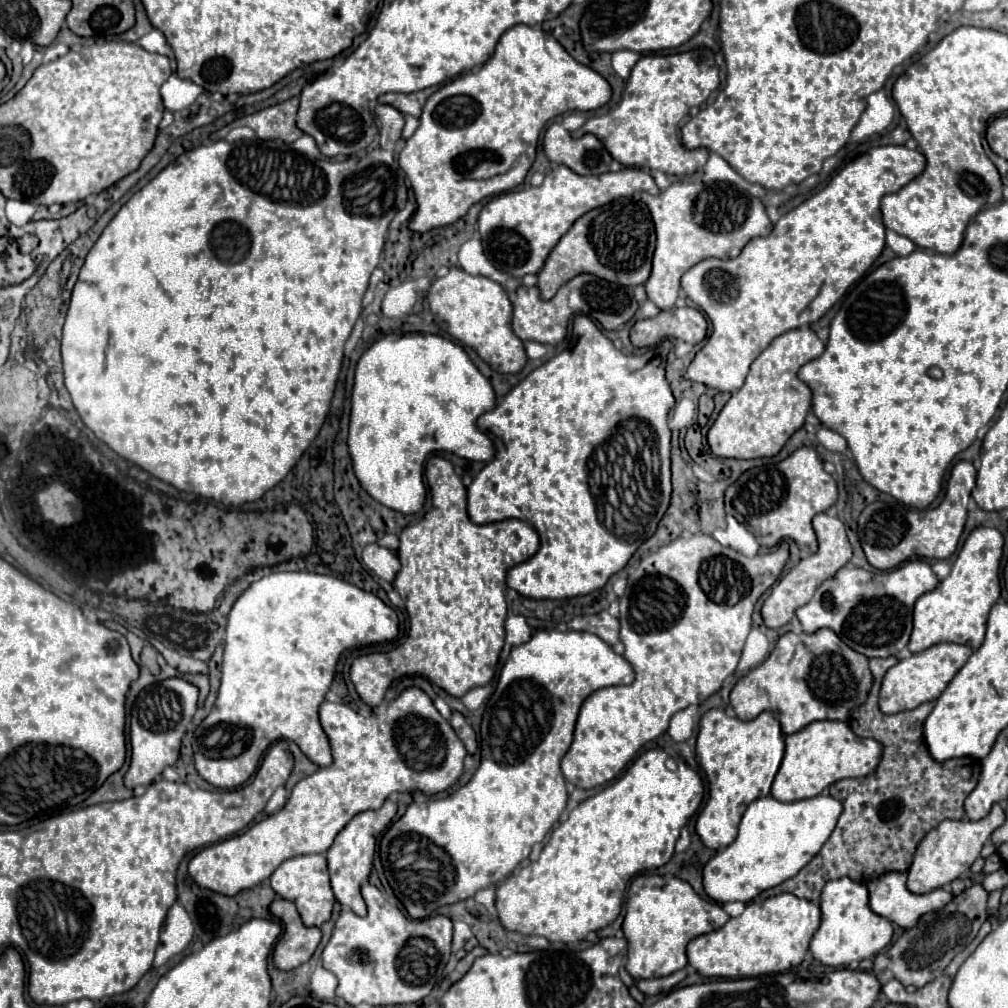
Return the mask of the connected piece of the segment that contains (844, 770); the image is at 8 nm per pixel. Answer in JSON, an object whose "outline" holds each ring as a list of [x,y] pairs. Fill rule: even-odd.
{"outline":[[[814,721],[798,733],[786,735],[786,751],[778,775],[772,783],[772,797],[778,801],[800,801],[816,797],[832,783],[848,777],[874,773],[882,755],[882,745],[874,739],[858,737],[844,721]]]}

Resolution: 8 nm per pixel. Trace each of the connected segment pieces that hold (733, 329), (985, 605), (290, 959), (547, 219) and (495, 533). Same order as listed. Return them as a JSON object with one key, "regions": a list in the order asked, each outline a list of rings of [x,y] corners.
{"regions":[[[[904,145],[874,147],[874,149],[870,149],[868,153],[862,155],[862,161],[856,159],[856,161],[848,163],[848,167],[844,167],[820,193],[812,195],[810,199],[806,199],[804,203],[800,203],[796,209],[792,209],[790,213],[786,213],[784,217],[780,217],[780,221],[774,225],[774,229],[772,229],[772,233],[770,233],[768,237],[756,237],[756,239],[752,239],[752,241],[742,249],[742,253],[740,253],[736,259],[726,259],[726,261],[722,261],[722,259],[704,259],[704,261],[700,261],[698,265],[694,265],[692,269],[688,269],[688,271],[682,275],[682,289],[684,289],[686,295],[698,305],[698,308],[705,313],[713,328],[712,335],[710,335],[710,339],[706,341],[706,345],[704,345],[704,347],[696,353],[696,357],[692,359],[692,363],[690,363],[688,371],[686,371],[686,379],[704,383],[706,387],[716,387],[716,389],[720,389],[720,391],[730,391],[730,393],[738,391],[738,389],[742,387],[742,383],[744,383],[744,377],[748,375],[748,369],[750,369],[752,361],[754,361],[778,335],[782,335],[782,333],[786,333],[786,331],[792,329],[806,326],[798,323],[798,315],[810,305],[810,301],[812,301],[816,295],[820,295],[820,291],[822,291],[822,287],[824,287],[826,283],[828,283],[828,289],[832,289],[832,293],[828,293],[828,295],[834,295],[836,303],[839,302],[849,289],[862,278],[862,275],[872,267],[872,263],[878,259],[878,255],[880,255],[882,249],[884,249],[884,231],[886,231],[886,229],[884,229],[882,211],[880,211],[880,201],[882,201],[882,197],[900,191],[904,185],[908,185],[912,179],[916,179],[916,177],[924,171],[924,167],[926,167],[926,157],[924,157],[918,149],[908,149],[908,147],[904,147]]],[[[978,527],[964,541],[958,559],[952,565],[952,573],[938,583],[930,593],[924,593],[914,607],[914,631],[908,643],[912,653],[922,653],[936,643],[962,643],[978,649],[984,641],[986,621],[992,605],[1000,597],[1000,559],[1004,538],[994,527]]],[[[276,897],[270,905],[270,913],[284,925],[284,933],[274,947],[274,965],[282,971],[290,971],[306,963],[320,943],[320,929],[306,927],[300,919],[296,905],[288,899]]],[[[558,165],[544,177],[540,187],[512,191],[484,205],[478,219],[478,231],[486,257],[512,277],[538,273],[538,269],[542,269],[546,263],[550,249],[554,249],[558,243],[558,237],[562,237],[562,233],[566,233],[566,229],[570,229],[570,225],[574,225],[582,213],[588,213],[590,209],[606,205],[618,197],[632,197],[640,191],[648,191],[650,195],[660,193],[652,175],[644,169],[626,167],[616,173],[578,175],[566,165]]],[[[430,457],[426,461],[426,479],[432,494],[432,509],[412,527],[404,527],[400,533],[400,571],[394,579],[394,587],[400,597],[406,601],[406,609],[410,615],[410,635],[396,653],[390,653],[390,663],[378,661],[376,653],[358,657],[350,667],[350,679],[364,703],[376,707],[392,681],[402,675],[422,675],[438,687],[442,687],[448,695],[462,697],[472,687],[486,685],[496,671],[500,653],[505,642],[505,619],[508,607],[520,599],[520,595],[512,589],[506,591],[506,571],[526,559],[530,559],[538,547],[540,539],[532,525],[520,519],[504,519],[494,523],[477,525],[470,521],[466,511],[466,487],[462,479],[456,475],[454,465],[444,457]]]]}

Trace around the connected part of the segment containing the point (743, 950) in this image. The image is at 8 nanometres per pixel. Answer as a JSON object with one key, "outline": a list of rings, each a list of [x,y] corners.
{"outline":[[[780,893],[764,903],[748,903],[740,917],[732,917],[722,929],[700,935],[688,945],[688,963],[704,977],[758,977],[782,973],[804,961],[812,935],[820,927],[820,907],[798,899],[792,893]]]}

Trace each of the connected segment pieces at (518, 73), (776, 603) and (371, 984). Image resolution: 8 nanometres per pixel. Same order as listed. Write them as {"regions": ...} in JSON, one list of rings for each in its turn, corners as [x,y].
{"regions":[[[[514,25],[500,37],[494,55],[480,69],[468,71],[466,75],[446,83],[428,97],[420,115],[420,127],[400,151],[398,163],[408,175],[418,201],[416,213],[410,221],[410,229],[424,233],[436,227],[452,225],[458,219],[466,217],[474,203],[498,195],[496,177],[502,177],[502,173],[508,173],[510,189],[522,185],[526,177],[516,177],[514,163],[526,151],[526,145],[536,147],[544,125],[566,111],[598,109],[606,105],[610,97],[612,89],[608,81],[594,69],[578,63],[541,25]]],[[[818,513],[814,517],[814,531],[816,531],[816,537],[818,537],[818,551],[806,559],[802,559],[796,567],[790,569],[790,573],[786,577],[782,577],[770,591],[770,595],[766,597],[764,605],[762,605],[762,619],[766,623],[766,627],[772,627],[772,629],[778,629],[782,625],[786,625],[798,607],[806,605],[812,595],[816,593],[816,589],[826,581],[830,579],[840,567],[844,567],[850,559],[852,559],[853,551],[848,543],[848,537],[846,537],[846,529],[844,529],[844,523],[838,519],[838,517],[830,517],[826,513]]],[[[370,883],[362,885],[362,897],[366,899],[368,915],[362,919],[344,909],[322,951],[324,967],[338,977],[336,995],[354,1007],[360,1003],[386,1007],[424,999],[450,961],[452,921],[444,915],[422,921],[410,919],[398,907],[390,905]]]]}

